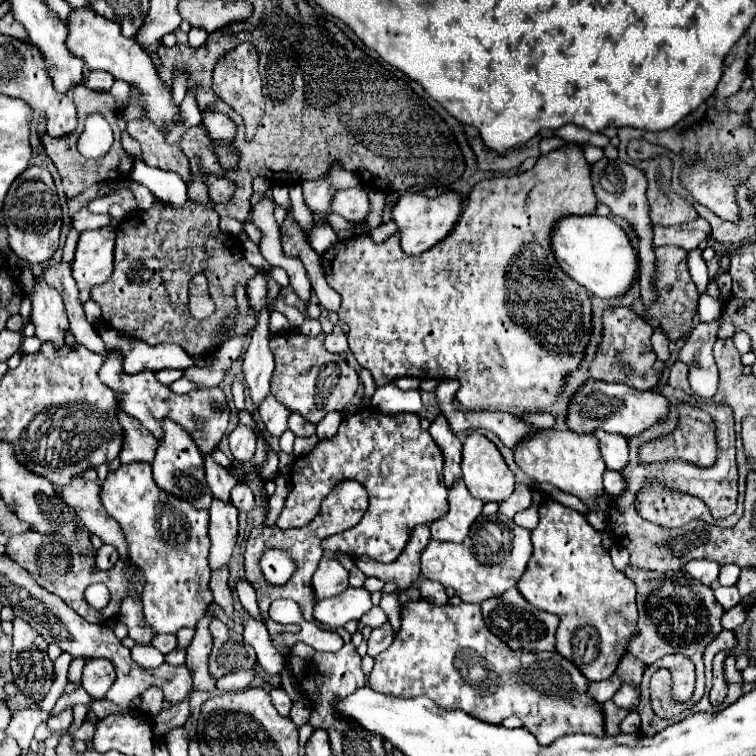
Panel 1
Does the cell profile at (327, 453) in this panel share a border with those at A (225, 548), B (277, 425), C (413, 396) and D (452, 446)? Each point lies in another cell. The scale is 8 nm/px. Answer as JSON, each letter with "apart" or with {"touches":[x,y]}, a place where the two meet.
{"A":"apart","B":"apart","C":{"touches":[395,412]},"D":{"touches":[441,455]}}

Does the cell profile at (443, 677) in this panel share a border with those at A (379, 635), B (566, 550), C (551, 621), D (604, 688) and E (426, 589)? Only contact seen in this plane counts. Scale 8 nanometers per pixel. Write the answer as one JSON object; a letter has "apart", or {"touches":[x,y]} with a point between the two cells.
{"A":{"touches":[386,647]},"B":{"touches":[573,664]},"C":{"touches":[504,641]},"D":{"touches":[590,695]},"E":{"touches":[433,602]}}

